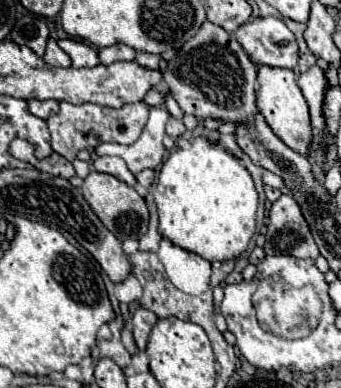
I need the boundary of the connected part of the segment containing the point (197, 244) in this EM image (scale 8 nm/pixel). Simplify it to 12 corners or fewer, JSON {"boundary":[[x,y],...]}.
{"boundary":[[208,139],[174,149],[158,233],[202,259],[238,259],[258,193]]}

